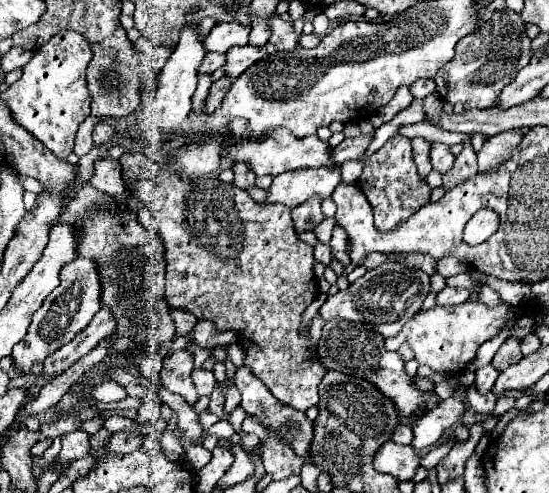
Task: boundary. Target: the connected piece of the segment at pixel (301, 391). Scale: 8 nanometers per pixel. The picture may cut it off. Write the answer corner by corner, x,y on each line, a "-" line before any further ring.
144,153
126,155
120,159
120,165
124,167
124,181
130,181
130,185
134,185
134,197
142,199
150,207
150,211
154,213
154,219
158,223
160,235
164,239
164,247
166,247
166,253
164,253
164,257
166,257
166,301
168,301
168,305
174,309
190,311
198,319
210,319
210,321
214,321
214,325
220,331
228,331
228,329
236,331
238,339
240,339
238,345
244,351
244,365
252,369
252,373
270,389
270,393
276,399
280,399
282,403
290,405
298,411
306,411
308,407
318,405
318,385
320,385
322,377
328,373
328,369
322,365
318,351
310,339
310,333
304,331
304,327
302,327
302,313
316,299
316,291
318,291
316,279
314,279
314,269
312,269
314,253
312,253
312,247
308,243
304,243
296,237
294,223
290,217
290,207
286,207
286,205
258,205
246,191
242,191
234,185
222,183
216,177
198,177
198,181
182,181
182,177
172,179
168,173
158,171
156,165
152,163
152,159
148,159

